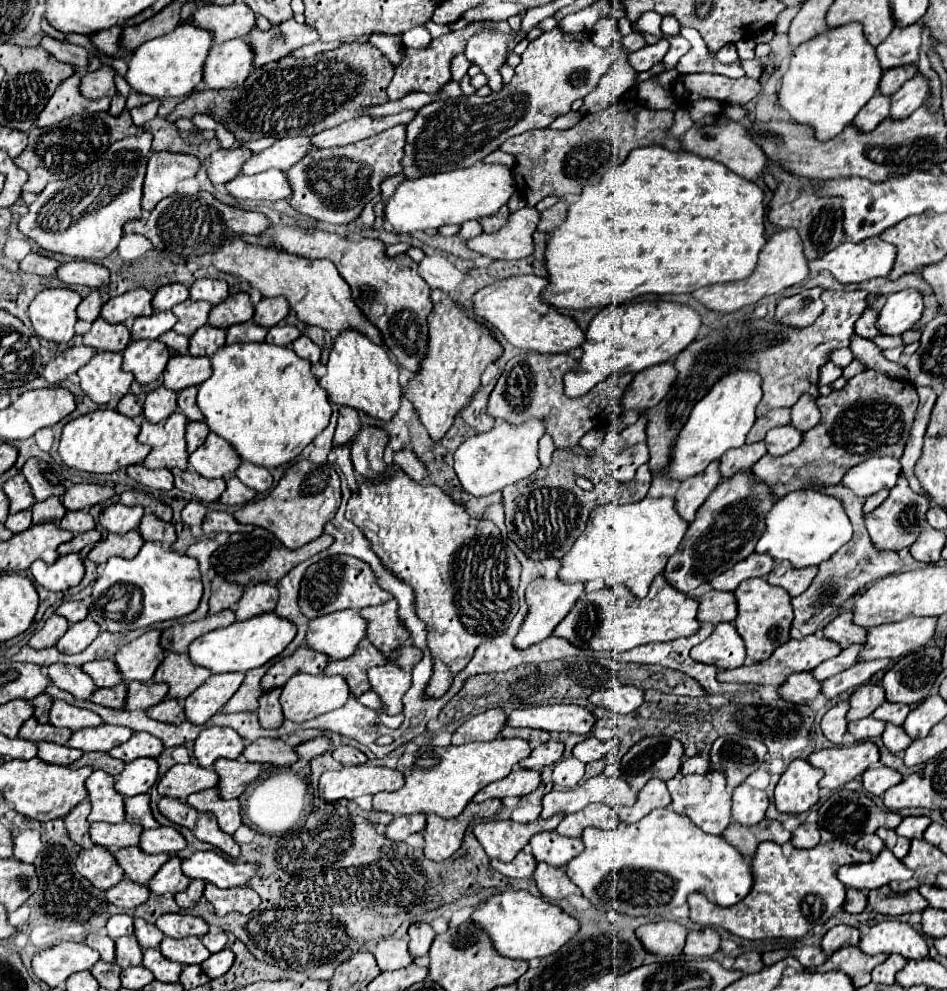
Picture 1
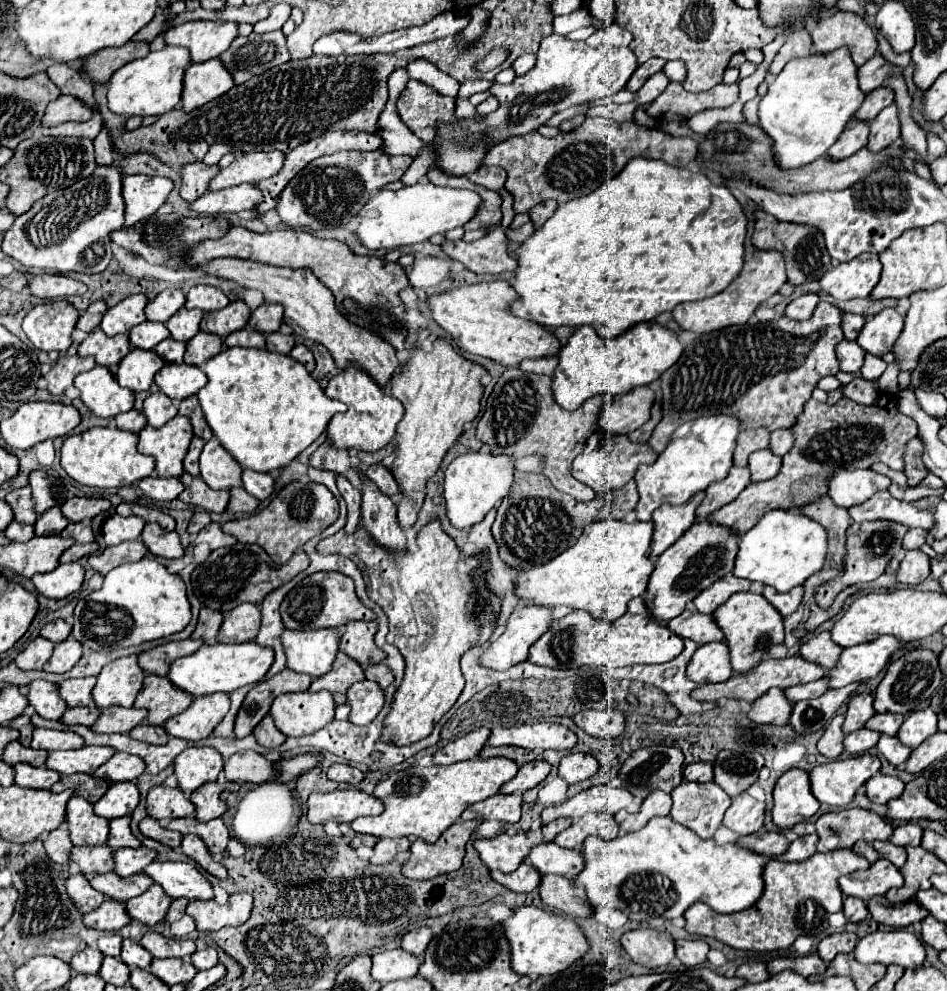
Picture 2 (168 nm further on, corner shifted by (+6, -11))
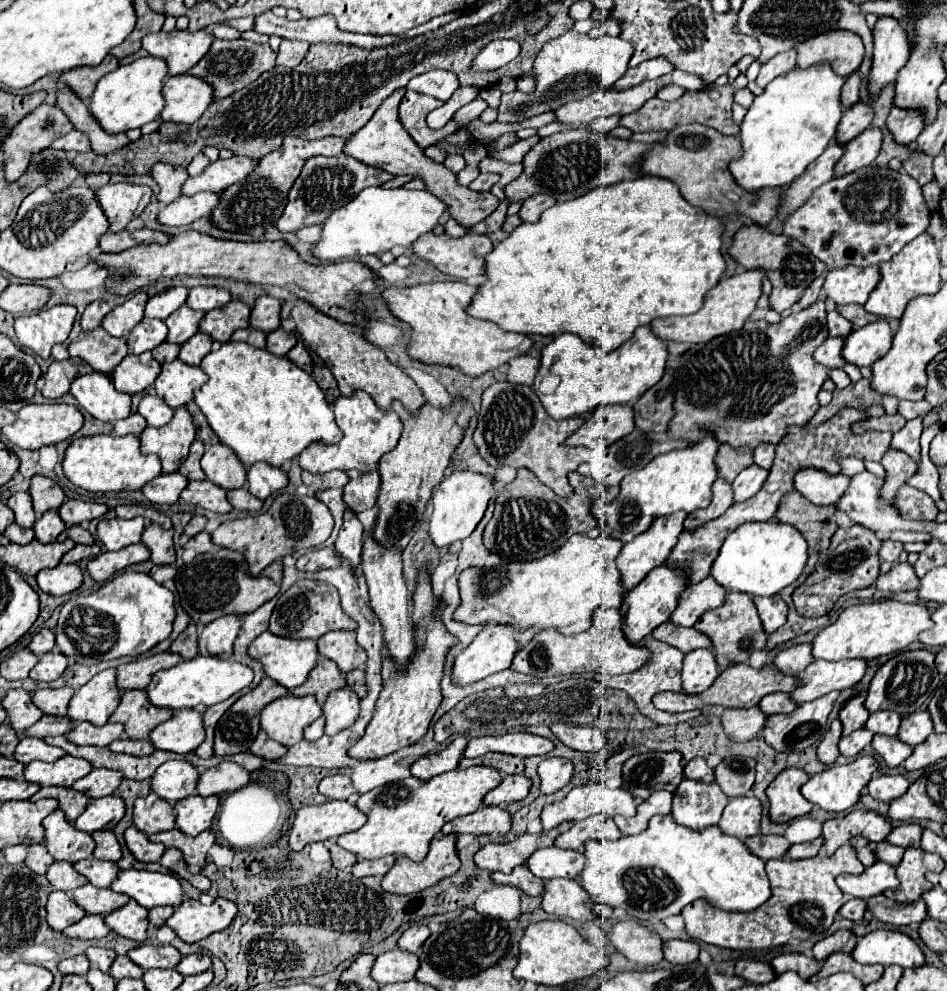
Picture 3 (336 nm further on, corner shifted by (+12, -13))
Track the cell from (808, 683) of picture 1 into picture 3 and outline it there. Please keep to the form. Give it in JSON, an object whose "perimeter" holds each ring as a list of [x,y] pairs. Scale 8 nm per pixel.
{"perimeter":[[[758,705],[750,709],[726,709],[722,715],[722,725],[732,741],[744,743],[754,739],[762,731],[766,719],[768,715],[764,715]]]}

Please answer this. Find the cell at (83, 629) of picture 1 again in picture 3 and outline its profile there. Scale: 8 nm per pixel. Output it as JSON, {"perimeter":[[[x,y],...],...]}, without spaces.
{"perimeter":[[[50,651],[40,655],[38,665],[30,671],[30,677],[36,681],[54,681],[62,675],[62,671],[68,667],[70,659],[64,659],[64,655],[60,655],[60,651]]]}

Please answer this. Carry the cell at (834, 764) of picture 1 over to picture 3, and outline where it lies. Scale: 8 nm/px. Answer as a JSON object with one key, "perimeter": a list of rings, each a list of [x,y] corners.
{"perimeter":[[[858,757],[852,763],[832,765],[812,775],[800,791],[810,803],[840,813],[858,801],[862,787],[872,779],[876,769],[878,761],[874,757]]]}

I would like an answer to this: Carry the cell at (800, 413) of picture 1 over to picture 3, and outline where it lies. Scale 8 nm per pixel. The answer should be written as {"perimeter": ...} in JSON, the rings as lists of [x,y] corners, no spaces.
{"perimeter":[[[762,443],[754,449],[754,463],[764,467],[764,469],[770,469],[772,467],[772,461],[774,461],[774,449],[772,443]]]}

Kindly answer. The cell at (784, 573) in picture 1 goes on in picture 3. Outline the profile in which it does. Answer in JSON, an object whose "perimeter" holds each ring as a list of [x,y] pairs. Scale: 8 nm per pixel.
{"perimeter":[[[772,595],[772,597],[754,597],[756,609],[760,613],[762,619],[762,627],[764,631],[772,633],[778,627],[782,627],[786,623],[786,615],[788,615],[788,605],[784,603],[784,599],[780,595]]]}

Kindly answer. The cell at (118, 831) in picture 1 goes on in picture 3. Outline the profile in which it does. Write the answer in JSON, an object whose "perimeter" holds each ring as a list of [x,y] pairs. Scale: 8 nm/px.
{"perimeter":[[[54,861],[52,867],[48,869],[46,877],[54,885],[54,889],[68,891],[68,893],[72,893],[76,887],[82,887],[88,883],[88,879],[84,879],[84,875],[80,875],[72,863],[64,863],[64,861]]]}

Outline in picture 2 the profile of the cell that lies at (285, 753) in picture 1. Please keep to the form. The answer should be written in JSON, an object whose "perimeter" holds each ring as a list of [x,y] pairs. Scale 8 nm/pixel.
{"perimeter":[[[240,751],[224,763],[224,777],[232,783],[266,783],[276,777],[274,765],[254,751]]]}

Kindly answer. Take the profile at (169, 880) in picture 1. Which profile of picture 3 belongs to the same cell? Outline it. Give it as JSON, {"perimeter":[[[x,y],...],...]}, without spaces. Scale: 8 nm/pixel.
{"perimeter":[[[134,899],[128,901],[128,905],[112,911],[106,915],[106,925],[128,939],[136,939],[136,941],[146,941],[148,935],[148,909],[140,907],[140,903],[136,903]]]}

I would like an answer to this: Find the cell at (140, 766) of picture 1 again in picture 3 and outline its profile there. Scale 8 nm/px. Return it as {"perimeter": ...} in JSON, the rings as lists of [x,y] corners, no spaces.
{"perimeter":[[[108,795],[100,799],[92,799],[86,811],[74,821],[74,825],[82,831],[94,833],[98,829],[114,829],[114,825],[124,817],[126,803],[118,795]]]}

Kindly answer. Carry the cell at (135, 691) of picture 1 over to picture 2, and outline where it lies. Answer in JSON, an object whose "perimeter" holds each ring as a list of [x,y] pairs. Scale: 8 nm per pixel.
{"perimeter":[[[110,707],[110,709],[102,709],[100,717],[90,729],[96,733],[128,733],[144,719],[146,719],[146,713],[142,713],[142,709]]]}

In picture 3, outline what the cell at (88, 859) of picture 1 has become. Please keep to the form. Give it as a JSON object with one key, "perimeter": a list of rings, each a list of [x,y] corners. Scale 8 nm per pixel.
{"perimeter":[[[52,891],[46,909],[48,909],[48,925],[56,931],[66,929],[68,925],[80,921],[86,915],[86,911],[80,911],[80,907],[72,903],[70,893],[66,891]]]}

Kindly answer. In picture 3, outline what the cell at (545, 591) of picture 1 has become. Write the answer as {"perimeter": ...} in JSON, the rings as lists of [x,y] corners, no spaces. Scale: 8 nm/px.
{"perimeter":[[[488,623],[480,635],[456,657],[452,679],[456,685],[480,681],[492,673],[508,669],[518,651],[516,629]]]}

